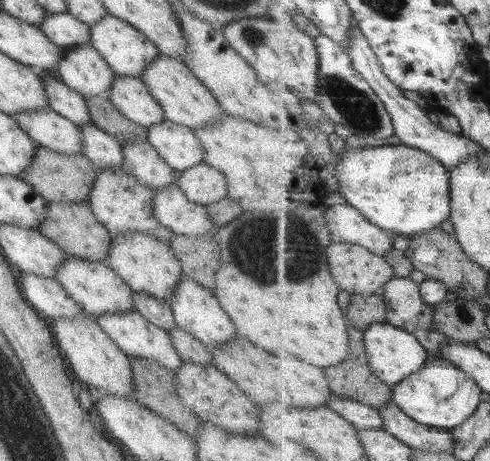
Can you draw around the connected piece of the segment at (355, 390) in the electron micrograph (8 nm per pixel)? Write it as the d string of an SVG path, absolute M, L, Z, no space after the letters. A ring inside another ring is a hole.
M351 327L349 335L348 357L339 366L325 369L331 389L345 399L353 399L374 408L391 403L393 387L373 374L364 343L364 331Z

